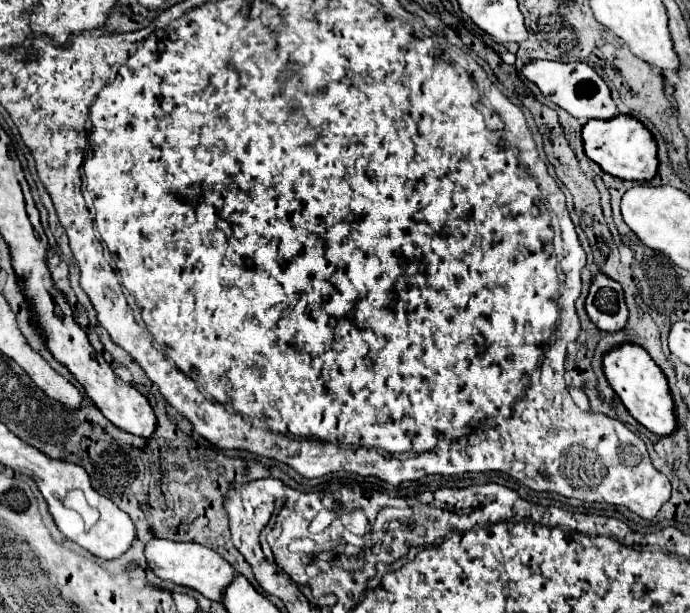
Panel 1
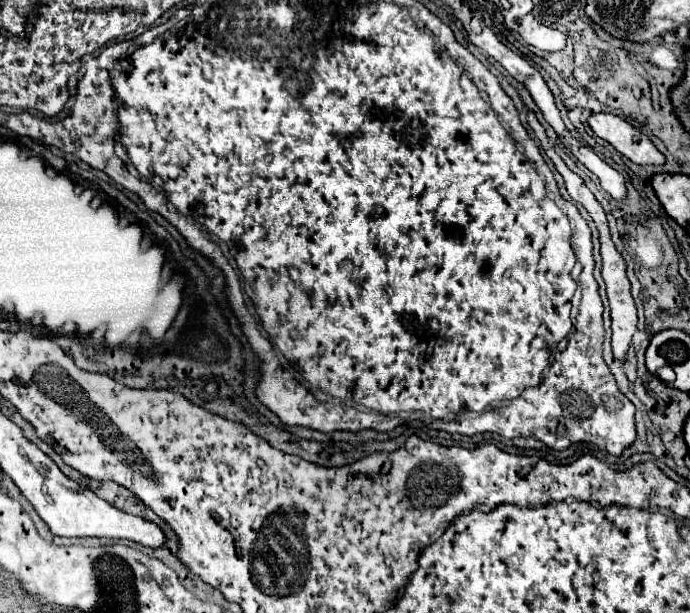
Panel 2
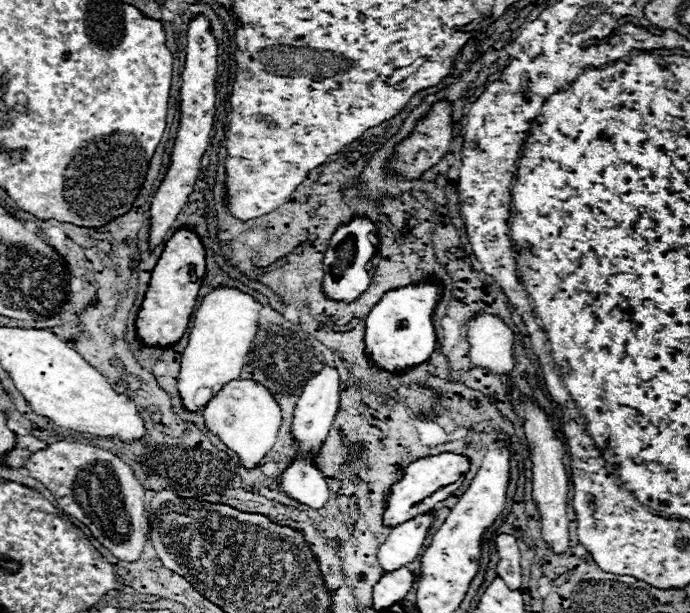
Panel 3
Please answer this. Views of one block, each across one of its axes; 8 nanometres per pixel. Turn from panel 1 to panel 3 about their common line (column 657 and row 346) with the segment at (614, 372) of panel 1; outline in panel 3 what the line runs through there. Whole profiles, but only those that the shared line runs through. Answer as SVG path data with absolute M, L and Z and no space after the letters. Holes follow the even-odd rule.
M420 282L416 286L398 288L398 290L384 294L384 298L370 310L364 322L366 324L364 326L366 358L372 360L380 370L386 370L392 374L402 374L406 368L426 362L430 354L436 350L432 310L440 294L442 294L442 288L438 288L436 284L426 284L426 282ZM400 320L408 322L404 330L396 330Z

